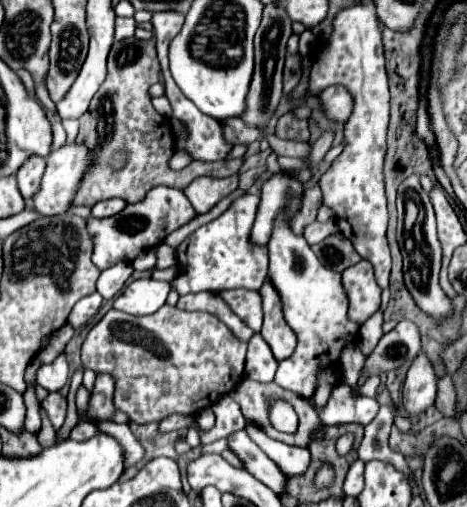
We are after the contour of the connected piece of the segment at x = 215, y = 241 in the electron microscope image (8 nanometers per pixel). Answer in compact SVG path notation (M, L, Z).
M244 193L238 197L218 219L202 225L178 247L178 277L170 283L178 295L200 293L200 291L222 291L222 289L248 289L258 291L262 279L268 273L268 247L250 241L250 233L256 221L260 197Z

